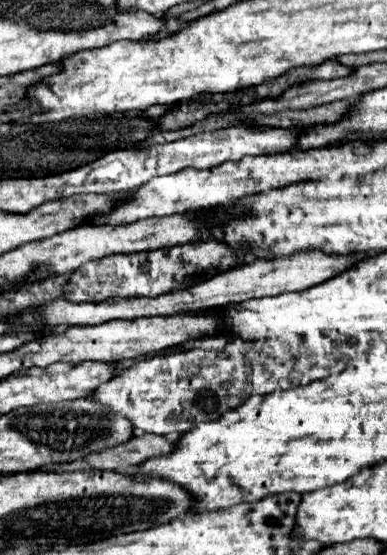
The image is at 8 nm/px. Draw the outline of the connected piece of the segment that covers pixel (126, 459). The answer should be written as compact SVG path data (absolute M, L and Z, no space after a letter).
M142 435L134 437L132 441L118 445L110 451L100 451L86 457L86 463L94 469L112 469L112 471L124 471L134 469L142 465L146 459L158 457L158 455L170 455L176 449L176 443L170 443L164 435Z

